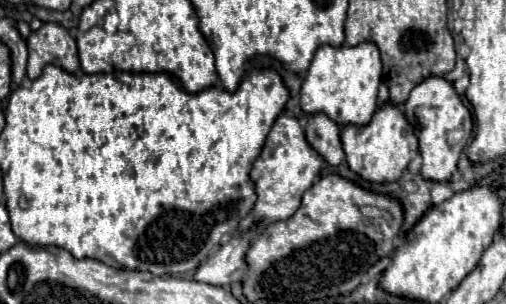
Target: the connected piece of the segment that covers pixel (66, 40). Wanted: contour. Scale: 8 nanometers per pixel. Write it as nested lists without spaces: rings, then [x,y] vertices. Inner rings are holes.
[[[46,22],[40,30],[32,32],[26,42],[28,42],[28,78],[30,80],[40,76],[42,68],[48,64],[64,68],[70,74],[76,74],[80,70],[76,40],[60,24]]]

